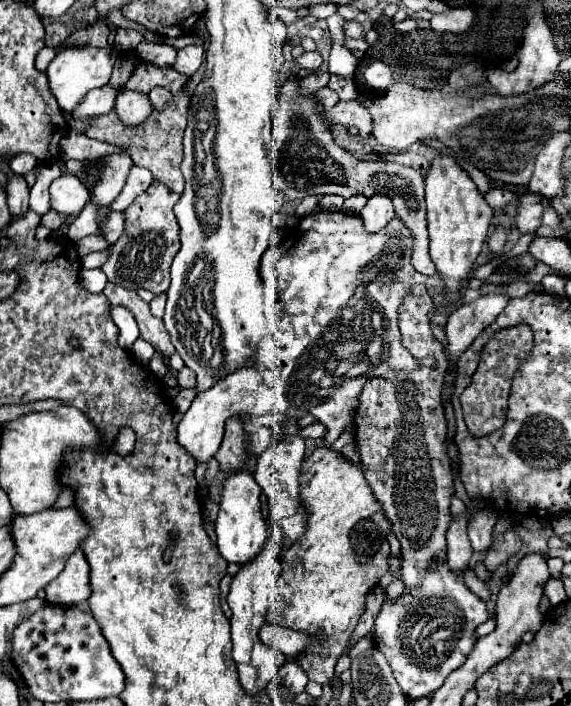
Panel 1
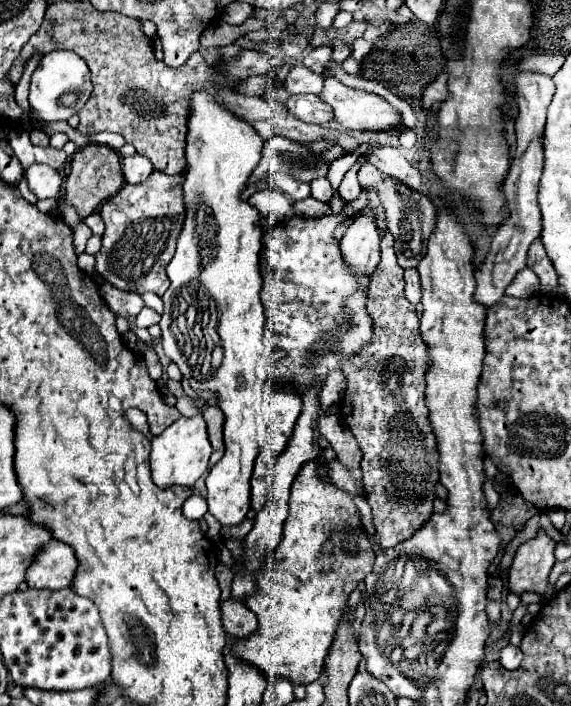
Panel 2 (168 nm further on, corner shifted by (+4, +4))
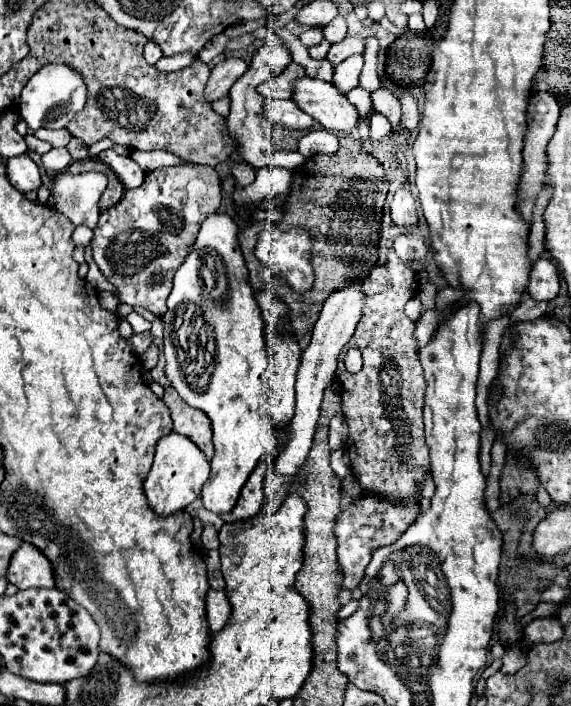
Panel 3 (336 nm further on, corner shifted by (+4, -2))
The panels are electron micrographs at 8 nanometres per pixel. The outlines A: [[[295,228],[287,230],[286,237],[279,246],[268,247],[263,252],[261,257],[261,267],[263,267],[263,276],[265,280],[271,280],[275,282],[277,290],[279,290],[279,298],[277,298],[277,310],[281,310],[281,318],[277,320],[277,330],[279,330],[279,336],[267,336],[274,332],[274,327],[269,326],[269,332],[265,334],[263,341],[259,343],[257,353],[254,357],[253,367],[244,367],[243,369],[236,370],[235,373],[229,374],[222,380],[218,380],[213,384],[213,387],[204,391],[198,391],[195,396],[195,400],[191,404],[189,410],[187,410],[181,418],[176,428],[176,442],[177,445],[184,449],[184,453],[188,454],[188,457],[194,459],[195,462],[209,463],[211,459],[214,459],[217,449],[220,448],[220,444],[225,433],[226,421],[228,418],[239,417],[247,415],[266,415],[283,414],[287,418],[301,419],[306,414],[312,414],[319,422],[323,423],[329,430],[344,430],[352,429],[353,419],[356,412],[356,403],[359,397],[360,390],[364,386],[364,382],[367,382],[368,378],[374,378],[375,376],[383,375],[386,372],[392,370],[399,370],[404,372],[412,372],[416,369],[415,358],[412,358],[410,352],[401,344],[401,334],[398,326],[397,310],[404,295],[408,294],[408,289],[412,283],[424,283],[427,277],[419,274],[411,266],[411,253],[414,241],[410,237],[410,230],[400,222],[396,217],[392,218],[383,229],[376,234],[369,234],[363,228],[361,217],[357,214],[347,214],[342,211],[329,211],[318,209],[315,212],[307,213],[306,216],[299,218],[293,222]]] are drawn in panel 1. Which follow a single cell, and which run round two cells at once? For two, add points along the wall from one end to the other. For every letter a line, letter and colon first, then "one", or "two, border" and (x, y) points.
A: one

